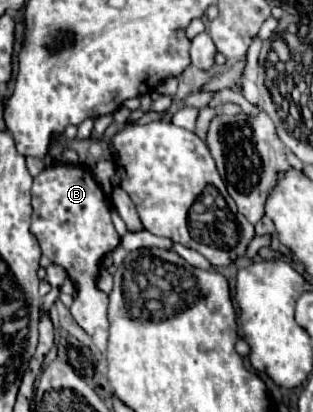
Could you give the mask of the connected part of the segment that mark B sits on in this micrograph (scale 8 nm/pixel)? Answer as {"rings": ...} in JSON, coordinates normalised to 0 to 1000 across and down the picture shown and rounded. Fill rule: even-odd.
{"rings":[[[176,398],[150,403],[105,432],[99,476],[99,563],[118,578],[137,621],[150,621],[169,641],[201,646],[246,694],[246,718],[227,738],[227,762],[240,782],[278,811],[297,811],[304,796],[348,796],[348,718],[310,699],[310,665],[323,626],[342,612],[367,607],[387,578],[361,553],[335,471],[323,466],[297,422],[259,398]]]}

